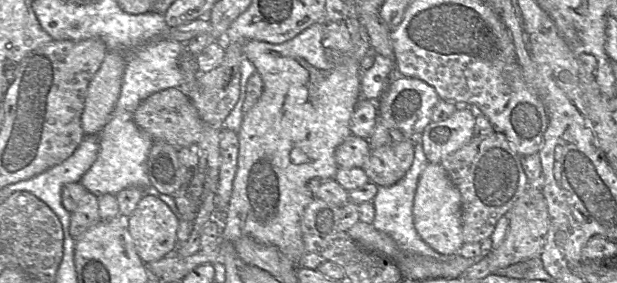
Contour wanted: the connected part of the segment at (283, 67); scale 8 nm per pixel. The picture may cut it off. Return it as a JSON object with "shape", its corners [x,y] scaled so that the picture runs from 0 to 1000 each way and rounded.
{"shape":[[[512,81],[460,152],[405,141],[392,170],[395,201],[405,212],[425,276],[426,322],[413,371],[395,399],[386,466],[384,604],[360,830],[374,855],[402,834],[420,859],[446,869],[478,940],[485,936],[493,898],[488,774],[498,724],[512,700],[501,668],[501,636],[543,633],[549,594],[543,530],[571,473],[569,406],[587,339],[585,219],[574,201],[556,201],[554,226],[535,219],[522,155],[524,117],[524,81]]]}

